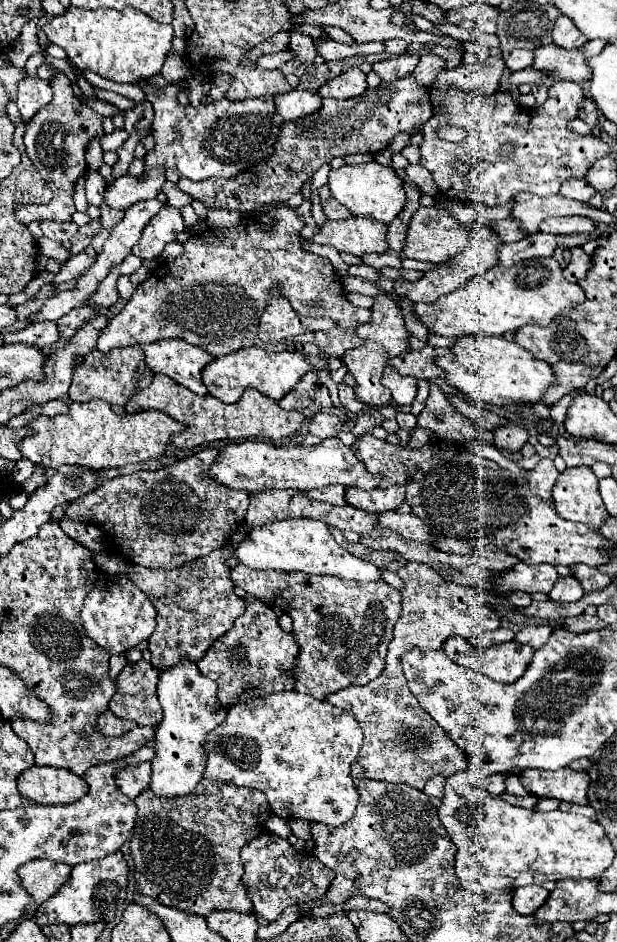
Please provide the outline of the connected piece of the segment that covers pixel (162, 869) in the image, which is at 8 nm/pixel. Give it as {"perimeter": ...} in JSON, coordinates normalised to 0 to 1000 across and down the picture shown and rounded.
{"perimeter":[[[329,826],[303,845],[258,847],[238,837],[232,843],[225,843],[225,847],[219,847],[219,854],[222,870],[212,883],[212,909],[219,915],[222,947],[258,955],[258,960],[271,960],[274,964],[319,972],[335,972],[348,966],[381,966],[387,970],[410,968],[400,943],[391,936],[397,924],[387,904],[400,894],[429,883],[429,873],[436,870],[439,862],[426,841]]]}

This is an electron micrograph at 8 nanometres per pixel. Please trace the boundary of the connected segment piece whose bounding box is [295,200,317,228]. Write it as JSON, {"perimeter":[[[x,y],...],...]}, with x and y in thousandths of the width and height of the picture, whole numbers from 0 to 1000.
{"perimeter":[[[498,212],[478,223],[481,225],[481,229],[494,236],[494,240],[501,240],[501,242],[514,242],[514,238],[511,238],[511,234],[507,234],[507,229],[504,229],[504,219]]]}

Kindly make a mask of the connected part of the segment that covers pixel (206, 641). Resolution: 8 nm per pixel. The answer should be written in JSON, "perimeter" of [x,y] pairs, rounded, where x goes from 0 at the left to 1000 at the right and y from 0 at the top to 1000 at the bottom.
{"perimeter":[[[381,580],[345,584],[332,592],[297,599],[284,605],[245,605],[232,601],[212,601],[206,614],[238,631],[254,645],[254,667],[241,677],[245,705],[254,711],[271,711],[297,701],[323,703],[339,690],[339,684],[374,669],[381,656],[397,650],[397,641],[378,628],[374,603],[365,594],[378,588]]]}

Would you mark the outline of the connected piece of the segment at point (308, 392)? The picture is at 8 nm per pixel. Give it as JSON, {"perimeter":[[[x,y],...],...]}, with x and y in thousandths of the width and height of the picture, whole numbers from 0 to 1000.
{"perimeter":[[[507,393],[491,397],[485,408],[465,420],[459,420],[452,431],[459,435],[488,437],[494,444],[507,444],[514,437],[524,435],[536,437],[540,429],[533,425],[533,416],[527,414],[527,410],[514,410],[514,403],[517,399]]]}

